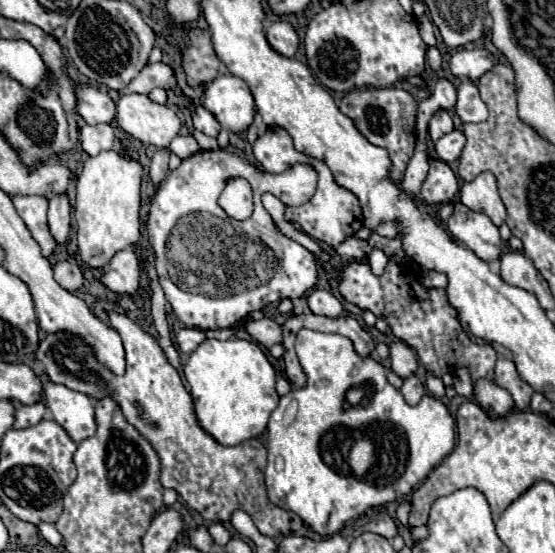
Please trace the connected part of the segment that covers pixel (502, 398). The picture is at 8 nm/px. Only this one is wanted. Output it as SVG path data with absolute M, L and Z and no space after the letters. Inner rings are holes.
M479 379L475 383L475 399L493 417L509 415L515 409L511 395L505 389L501 389L499 385L495 385L493 381L487 381L487 379Z

